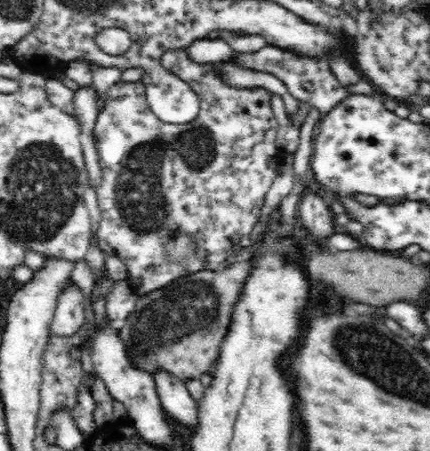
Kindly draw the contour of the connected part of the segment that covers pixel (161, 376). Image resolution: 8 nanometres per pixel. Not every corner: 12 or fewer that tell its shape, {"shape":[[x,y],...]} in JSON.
{"shape":[[158,367],[152,374],[167,414],[195,427],[197,401],[184,381]]}

